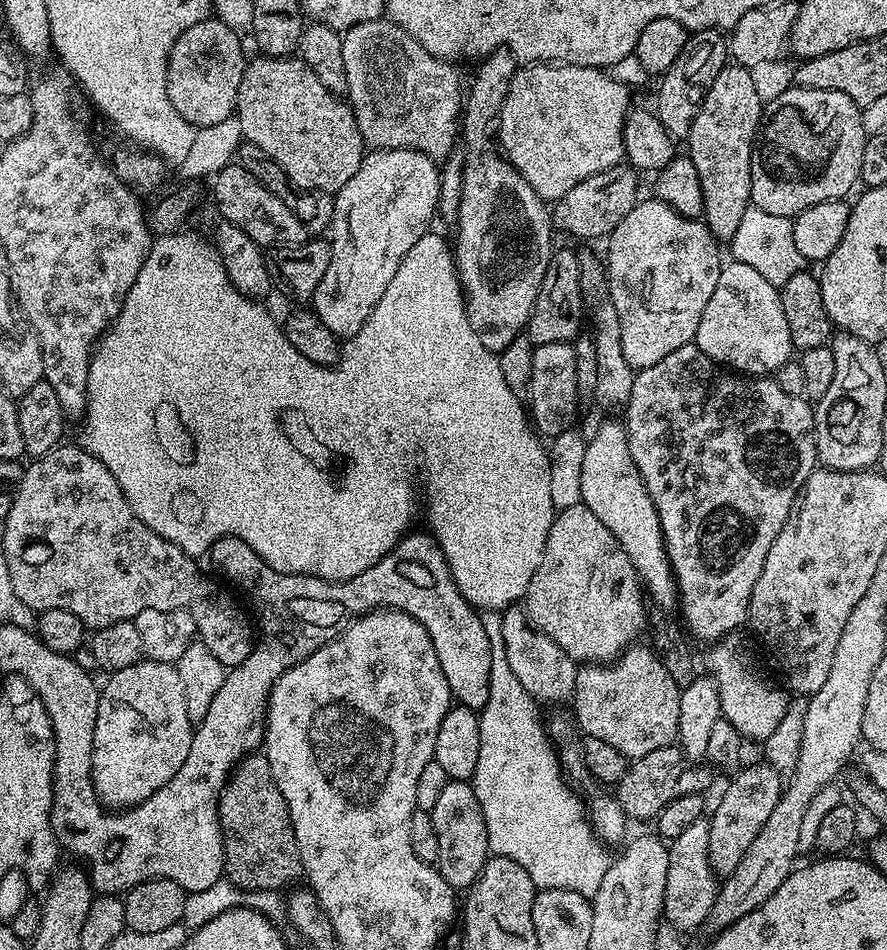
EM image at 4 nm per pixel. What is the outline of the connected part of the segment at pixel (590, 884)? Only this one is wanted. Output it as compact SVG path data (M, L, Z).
M491 636L490 698L486 698L486 706L478 712L478 766L474 766L470 781L478 798L478 806L482 806L482 814L486 818L488 851L491 855L505 856L518 862L518 866L522 866L522 870L530 874L537 889L574 890L591 898L595 896L598 886L602 886L602 878L606 878L610 856L604 853L605 845L597 841L596 833L586 815L585 801L583 804L568 789L570 784L562 775L560 757L548 735L545 721L542 716L540 720L536 708L538 709L538 701L526 694L522 682L518 682L518 677L506 659L506 650L498 650L498 640Z

